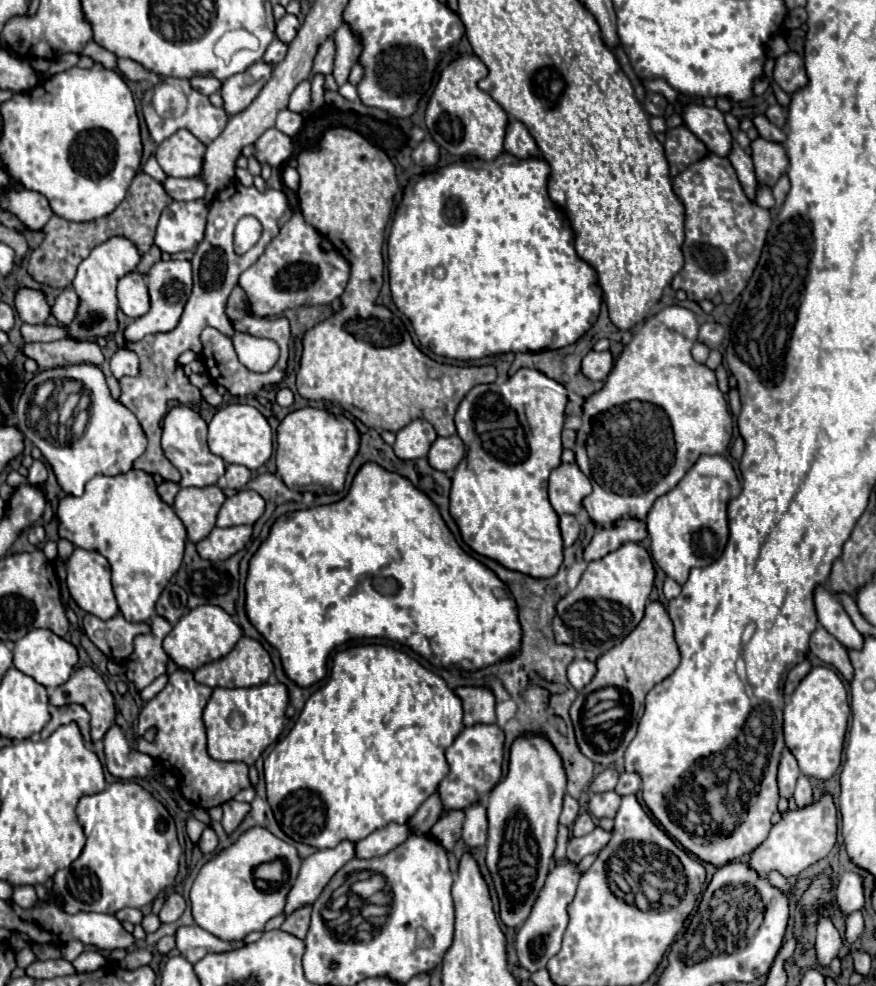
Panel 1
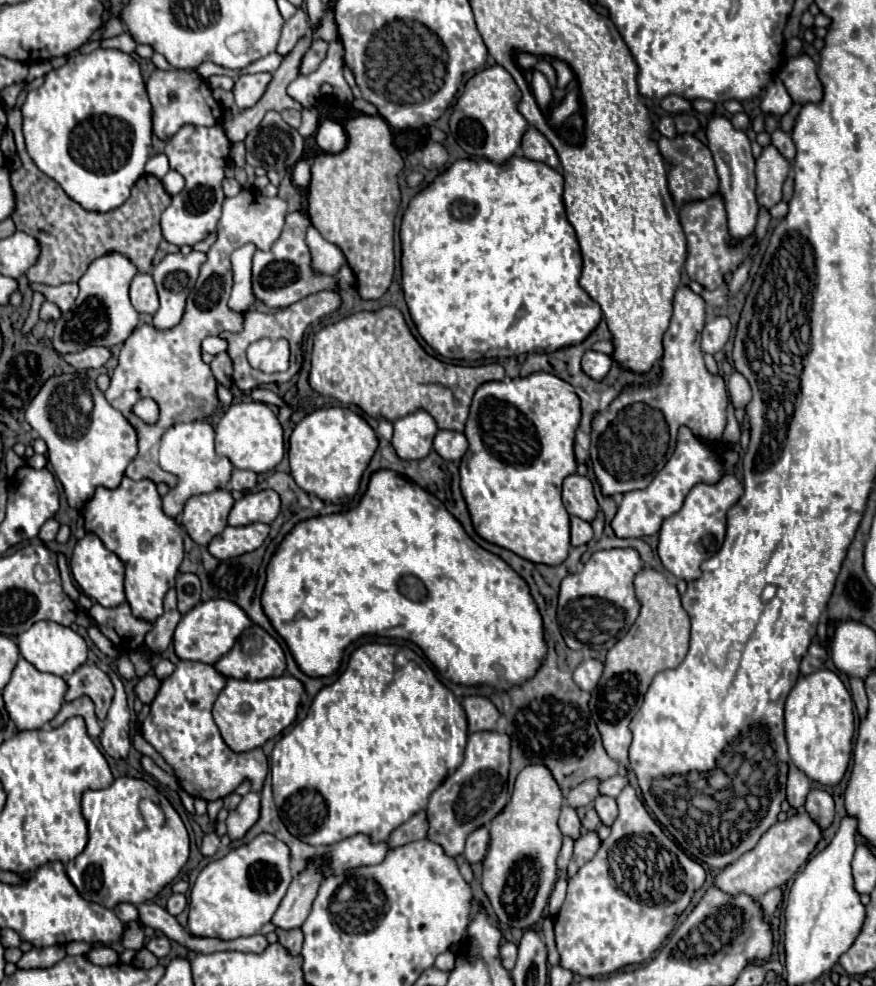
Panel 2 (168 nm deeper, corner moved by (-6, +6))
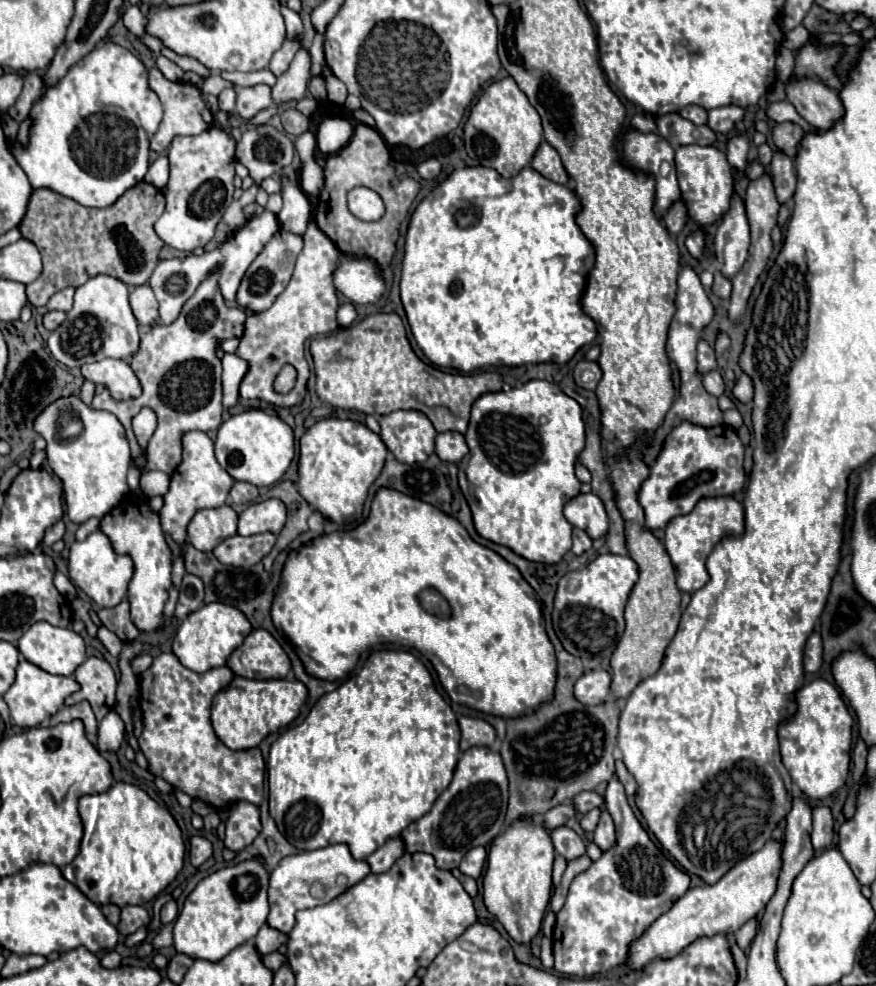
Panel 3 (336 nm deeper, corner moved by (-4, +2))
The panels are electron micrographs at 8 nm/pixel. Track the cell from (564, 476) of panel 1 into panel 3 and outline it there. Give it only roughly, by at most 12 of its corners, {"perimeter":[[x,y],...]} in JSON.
{"perimeter":[[592,492],[570,498],[564,516],[592,540],[608,530],[604,504]]}

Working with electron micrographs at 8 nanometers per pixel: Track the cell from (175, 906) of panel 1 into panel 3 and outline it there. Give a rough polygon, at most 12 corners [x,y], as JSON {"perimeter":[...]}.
{"perimeter":[[174,900],[166,902],[160,910],[162,924],[178,916]]}

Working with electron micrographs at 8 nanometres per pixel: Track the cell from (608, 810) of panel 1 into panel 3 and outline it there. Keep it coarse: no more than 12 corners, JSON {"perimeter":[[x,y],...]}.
{"perimeter":[[602,810],[594,842],[602,850],[614,844],[614,822]]}

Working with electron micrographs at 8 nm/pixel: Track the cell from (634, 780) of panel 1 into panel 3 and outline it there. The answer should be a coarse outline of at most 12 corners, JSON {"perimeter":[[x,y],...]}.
{"perimeter":[[590,790],[572,802],[580,814],[604,806],[604,796]]}

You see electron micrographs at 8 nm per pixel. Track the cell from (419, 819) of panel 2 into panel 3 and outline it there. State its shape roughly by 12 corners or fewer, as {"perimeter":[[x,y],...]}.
{"perimeter":[[400,836],[390,838],[366,862],[386,872],[404,854]]}

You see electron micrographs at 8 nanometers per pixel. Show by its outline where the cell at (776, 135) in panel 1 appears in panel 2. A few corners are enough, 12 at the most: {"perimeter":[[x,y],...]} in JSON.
{"perimeter":[[780,128],[772,132],[772,144],[794,162],[796,148],[790,134]]}

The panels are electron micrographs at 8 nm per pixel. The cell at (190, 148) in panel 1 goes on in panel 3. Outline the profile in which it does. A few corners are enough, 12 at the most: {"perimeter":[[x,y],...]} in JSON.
{"perimeter":[[210,126],[170,144],[172,248],[206,246],[234,194],[232,134]]}

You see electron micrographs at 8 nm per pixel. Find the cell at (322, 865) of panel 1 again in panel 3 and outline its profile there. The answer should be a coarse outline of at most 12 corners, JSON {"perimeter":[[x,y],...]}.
{"perimeter":[[264,924],[256,934],[256,950],[268,954],[288,942],[288,934]]}

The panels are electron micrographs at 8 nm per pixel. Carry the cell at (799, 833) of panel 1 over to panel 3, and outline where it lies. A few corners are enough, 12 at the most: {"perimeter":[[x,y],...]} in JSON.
{"perimeter":[[768,840],[716,884],[690,888],[630,946],[626,964],[736,932],[776,894]]}

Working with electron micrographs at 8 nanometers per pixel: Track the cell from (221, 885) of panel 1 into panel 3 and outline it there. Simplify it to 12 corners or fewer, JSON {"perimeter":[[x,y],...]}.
{"perimeter":[[260,856],[196,884],[178,952],[220,960],[268,918]]}

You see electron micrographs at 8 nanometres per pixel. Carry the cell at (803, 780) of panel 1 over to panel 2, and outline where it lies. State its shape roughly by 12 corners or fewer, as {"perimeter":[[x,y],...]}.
{"perimeter":[[810,790],[804,808],[822,832],[834,820],[834,800]]}

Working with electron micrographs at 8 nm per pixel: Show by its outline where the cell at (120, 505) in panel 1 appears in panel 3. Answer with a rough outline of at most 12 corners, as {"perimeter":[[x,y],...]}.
{"perimeter":[[128,494],[100,520],[132,558],[130,616],[162,624],[172,550],[148,498]]}

